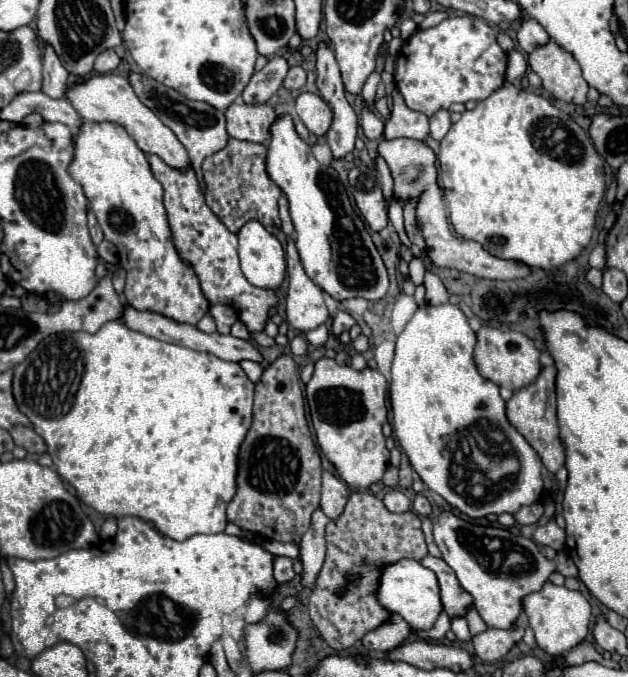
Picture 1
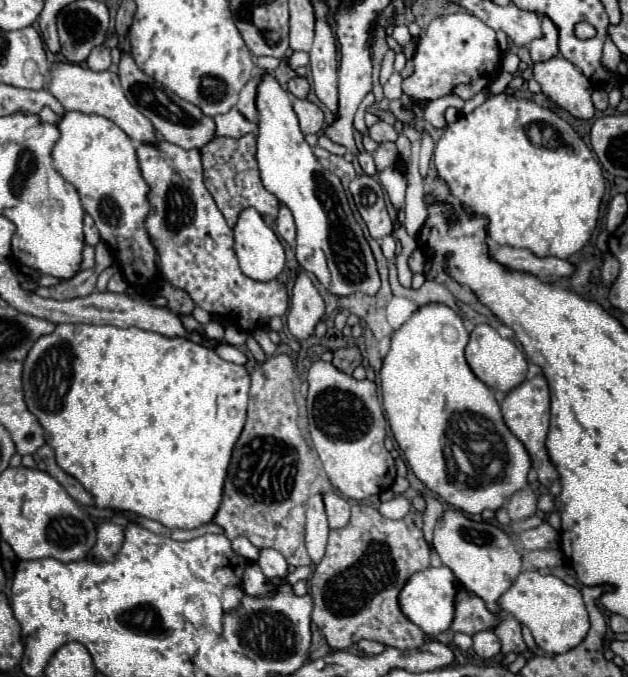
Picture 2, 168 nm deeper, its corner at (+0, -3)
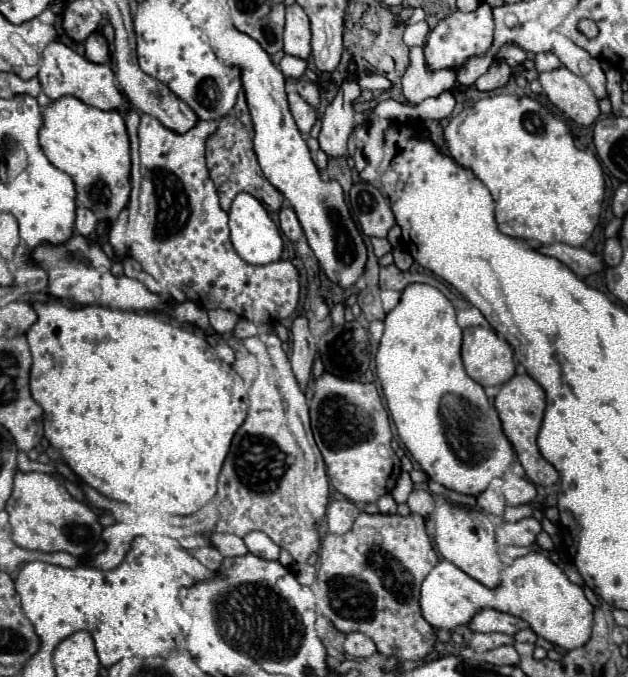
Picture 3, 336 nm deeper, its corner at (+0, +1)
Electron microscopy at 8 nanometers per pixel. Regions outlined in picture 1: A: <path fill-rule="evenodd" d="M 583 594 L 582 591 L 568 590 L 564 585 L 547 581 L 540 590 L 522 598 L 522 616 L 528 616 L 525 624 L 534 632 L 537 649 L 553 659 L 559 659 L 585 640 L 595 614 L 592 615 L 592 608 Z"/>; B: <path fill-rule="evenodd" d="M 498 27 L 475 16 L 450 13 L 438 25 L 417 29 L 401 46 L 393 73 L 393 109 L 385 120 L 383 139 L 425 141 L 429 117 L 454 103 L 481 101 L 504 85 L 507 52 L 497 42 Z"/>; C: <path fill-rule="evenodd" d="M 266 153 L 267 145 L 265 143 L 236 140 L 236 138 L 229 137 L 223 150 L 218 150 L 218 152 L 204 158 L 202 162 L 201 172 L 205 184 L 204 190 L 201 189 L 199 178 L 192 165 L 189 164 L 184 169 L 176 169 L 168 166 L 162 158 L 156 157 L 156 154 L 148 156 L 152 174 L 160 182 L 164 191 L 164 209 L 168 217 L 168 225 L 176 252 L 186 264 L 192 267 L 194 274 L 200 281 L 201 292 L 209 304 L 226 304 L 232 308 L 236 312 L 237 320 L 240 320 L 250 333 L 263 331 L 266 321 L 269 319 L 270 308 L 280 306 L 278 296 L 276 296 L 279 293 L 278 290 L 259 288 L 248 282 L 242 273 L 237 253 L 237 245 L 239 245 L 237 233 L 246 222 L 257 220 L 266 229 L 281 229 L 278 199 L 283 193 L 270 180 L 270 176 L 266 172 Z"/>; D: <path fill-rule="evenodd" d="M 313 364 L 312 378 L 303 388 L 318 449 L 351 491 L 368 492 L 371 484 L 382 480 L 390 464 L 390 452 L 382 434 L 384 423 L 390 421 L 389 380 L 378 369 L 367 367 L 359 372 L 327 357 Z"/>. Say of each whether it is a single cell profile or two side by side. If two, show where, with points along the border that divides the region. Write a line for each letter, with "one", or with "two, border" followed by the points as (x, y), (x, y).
A: one
B: two, border (395, 89), (401, 94), (409, 107), (429, 116)
C: two, border (204, 190), (202, 192), (209, 209), (232, 232), (236, 233)
D: one

